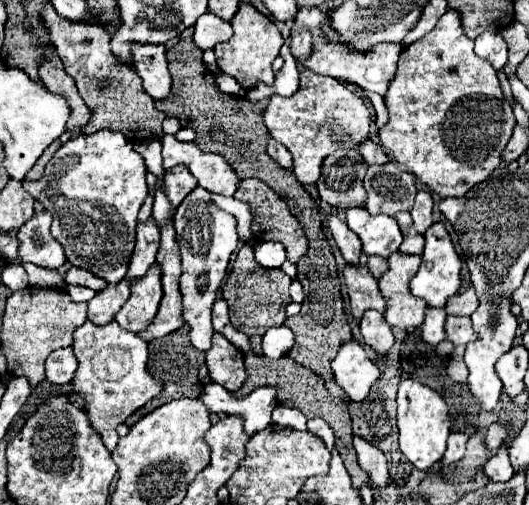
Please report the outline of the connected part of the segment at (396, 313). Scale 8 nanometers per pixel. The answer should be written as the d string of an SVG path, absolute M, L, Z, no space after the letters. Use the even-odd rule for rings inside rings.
M396 251L392 257L388 257L388 273L384 273L384 277L378 281L386 299L386 321L408 333L422 325L424 311L428 307L426 301L412 297L408 287L410 279L420 269L420 261L420 255L402 255Z

